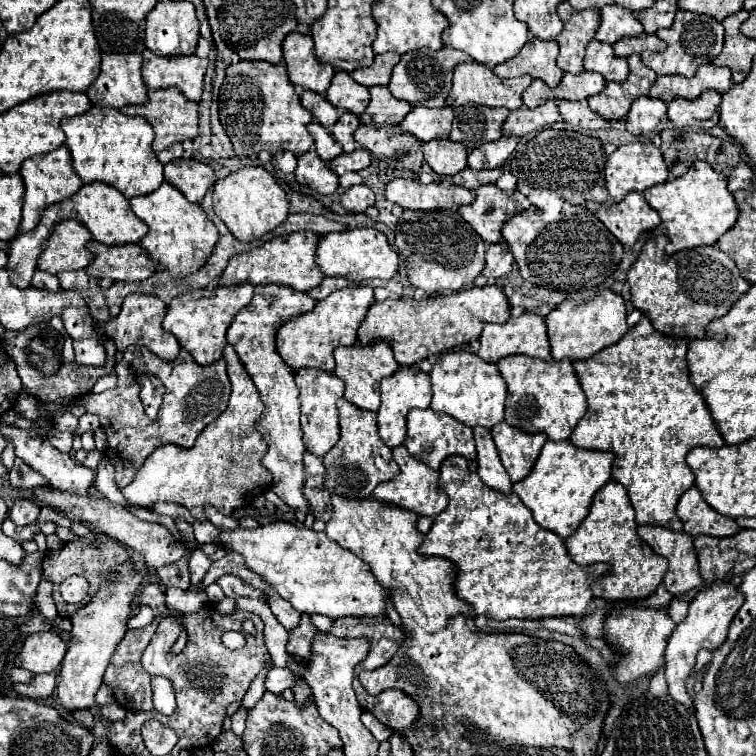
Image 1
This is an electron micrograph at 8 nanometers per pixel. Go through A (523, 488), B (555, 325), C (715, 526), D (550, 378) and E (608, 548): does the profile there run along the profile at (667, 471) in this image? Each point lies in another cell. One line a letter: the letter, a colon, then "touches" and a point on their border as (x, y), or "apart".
A: touches (597, 449)
B: touches (602, 348)
C: touches (676, 505)
D: touches (584, 394)
E: touches (628, 498)

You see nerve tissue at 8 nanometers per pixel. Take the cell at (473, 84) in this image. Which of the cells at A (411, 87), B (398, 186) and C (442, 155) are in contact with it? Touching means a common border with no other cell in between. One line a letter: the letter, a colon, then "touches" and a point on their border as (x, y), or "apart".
A: touches (452, 75)
B: apart
C: apart

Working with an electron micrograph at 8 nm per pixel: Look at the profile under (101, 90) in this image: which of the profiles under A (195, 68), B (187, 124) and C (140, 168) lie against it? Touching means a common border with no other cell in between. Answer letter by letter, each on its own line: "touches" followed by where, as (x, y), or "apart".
A: touches (142, 73)
B: touches (138, 104)
C: touches (105, 107)

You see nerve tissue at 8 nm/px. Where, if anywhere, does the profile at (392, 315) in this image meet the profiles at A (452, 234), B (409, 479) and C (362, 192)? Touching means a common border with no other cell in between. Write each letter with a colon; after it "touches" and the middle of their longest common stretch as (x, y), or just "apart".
A: touches (458, 290)
B: apart
C: apart

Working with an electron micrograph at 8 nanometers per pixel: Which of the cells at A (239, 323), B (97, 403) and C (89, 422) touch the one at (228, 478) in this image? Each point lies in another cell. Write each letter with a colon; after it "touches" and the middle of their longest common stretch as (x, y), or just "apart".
A: touches (260, 415)
B: touches (197, 436)
C: apart

